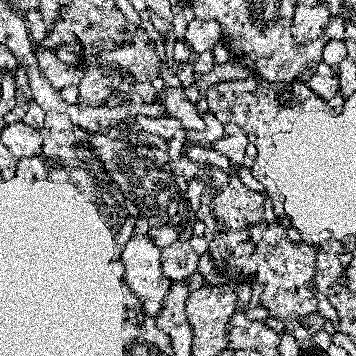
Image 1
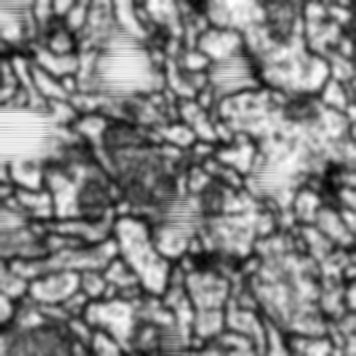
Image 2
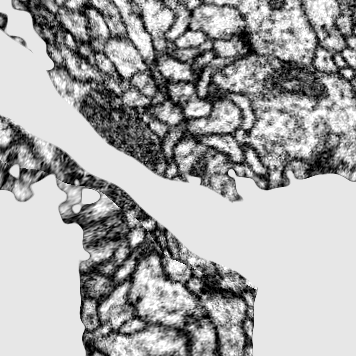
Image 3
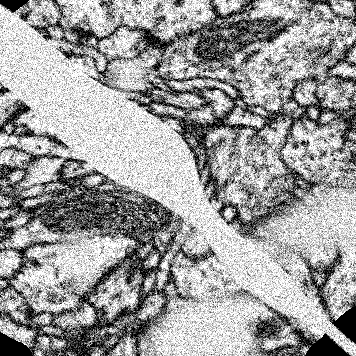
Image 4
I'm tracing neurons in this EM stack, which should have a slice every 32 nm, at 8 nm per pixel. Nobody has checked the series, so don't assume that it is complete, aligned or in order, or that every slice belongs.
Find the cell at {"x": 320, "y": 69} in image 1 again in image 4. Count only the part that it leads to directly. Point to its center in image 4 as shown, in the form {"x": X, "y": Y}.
{"x": 225, "y": 5}

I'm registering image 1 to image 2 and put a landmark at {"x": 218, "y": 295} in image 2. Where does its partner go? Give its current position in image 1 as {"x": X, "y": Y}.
{"x": 223, "y": 314}

